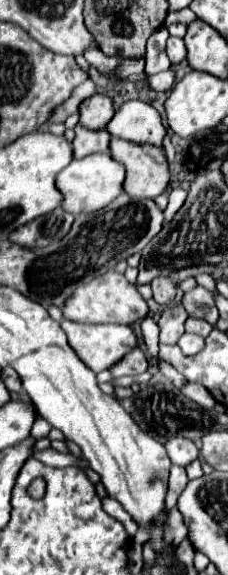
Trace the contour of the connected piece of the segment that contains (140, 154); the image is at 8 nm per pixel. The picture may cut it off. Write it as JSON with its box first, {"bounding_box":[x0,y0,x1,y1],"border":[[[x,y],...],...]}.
{"bounding_box":[110,137,170,197],"border":[[[112,137],[110,153],[124,163],[124,191],[132,197],[158,197],[170,183],[170,169],[164,147],[148,147]]]}

